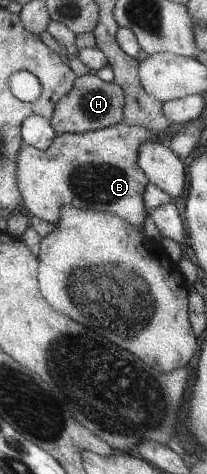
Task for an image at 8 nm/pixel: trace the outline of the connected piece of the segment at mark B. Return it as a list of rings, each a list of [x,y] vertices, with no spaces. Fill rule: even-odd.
[[[119,122],[118,124],[100,130],[83,132],[82,134],[56,134],[54,140],[51,142],[51,147],[49,149],[46,149],[45,151],[30,146],[29,144],[24,144],[24,146],[22,147],[22,151],[19,152],[18,155],[18,184],[22,191],[23,204],[25,205],[29,213],[31,213],[33,216],[39,217],[45,221],[49,221],[49,223],[54,223],[58,220],[59,209],[61,209],[61,207],[71,206],[76,207],[77,209],[113,214],[116,215],[120,220],[126,221],[131,225],[141,226],[144,218],[147,216],[147,211],[143,207],[141,195],[143,195],[143,189],[145,189],[145,185],[147,185],[149,179],[147,179],[146,174],[143,173],[143,170],[138,165],[138,149],[141,148],[141,145],[147,142],[165,143],[165,141],[169,141],[172,134],[178,131],[177,129],[179,129],[179,125],[185,124],[170,123],[170,127],[167,130],[164,130],[163,134],[156,134],[154,130],[148,130],[146,127],[143,126],[128,126],[127,124]]]

